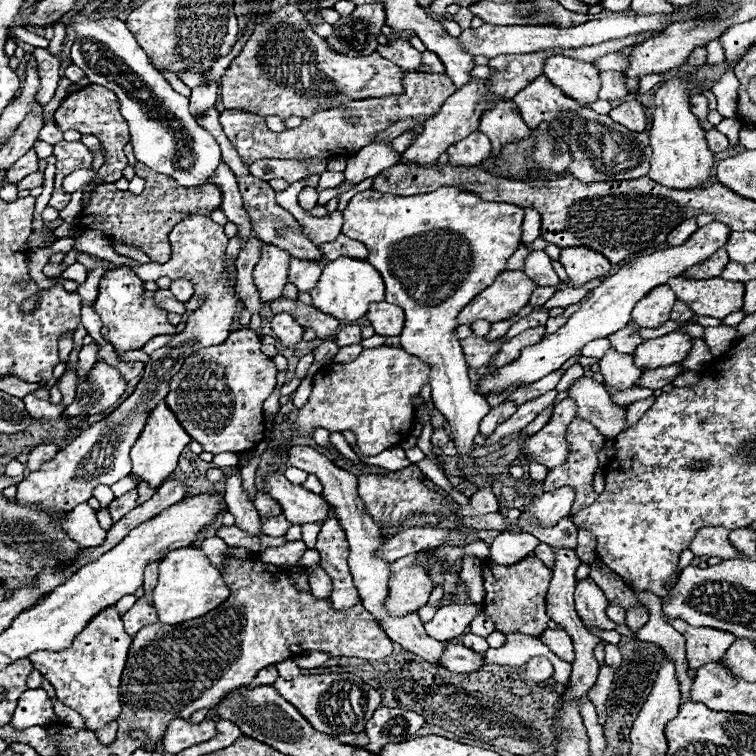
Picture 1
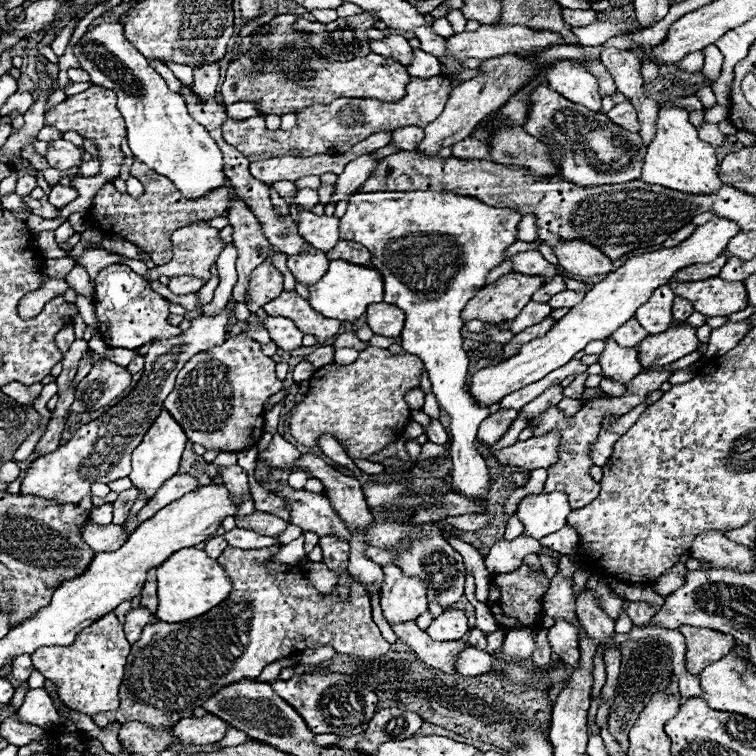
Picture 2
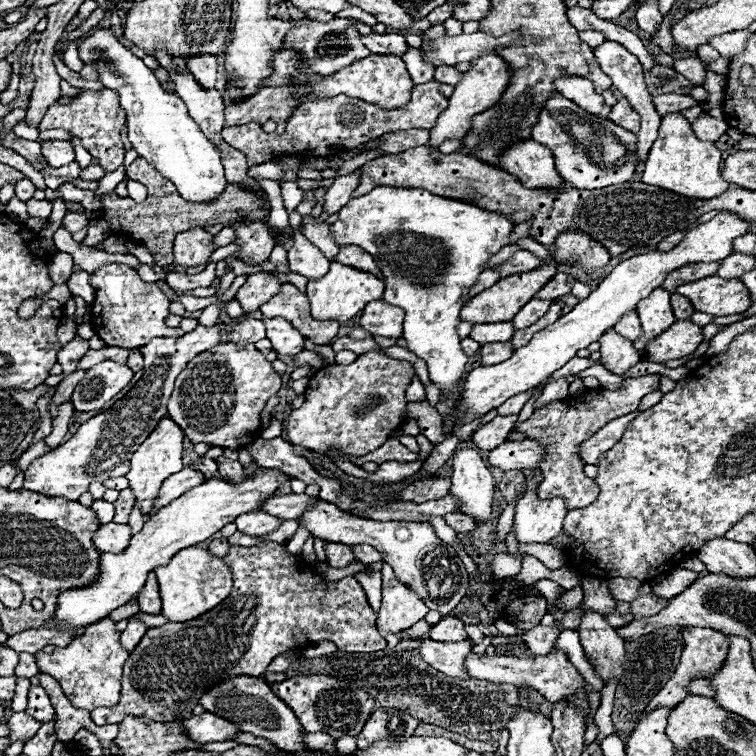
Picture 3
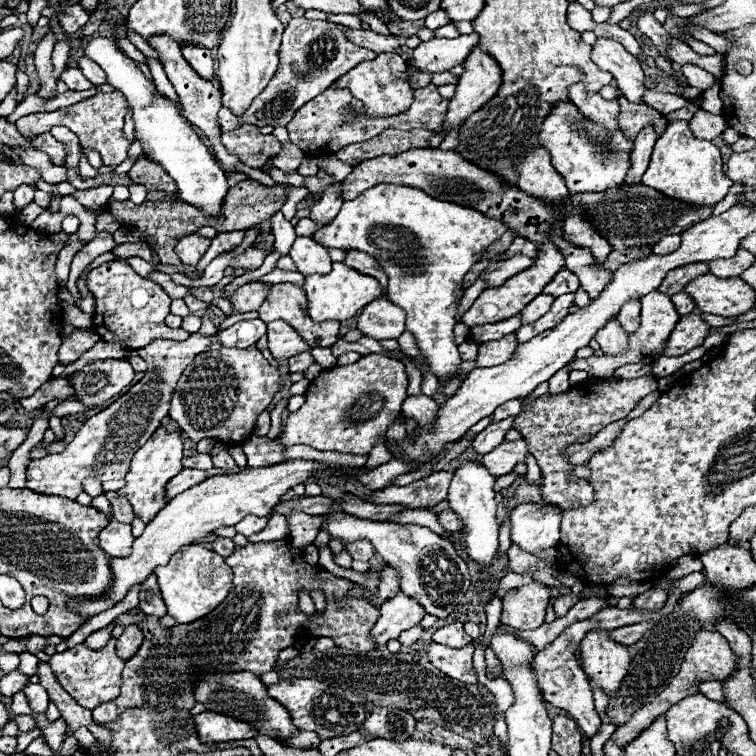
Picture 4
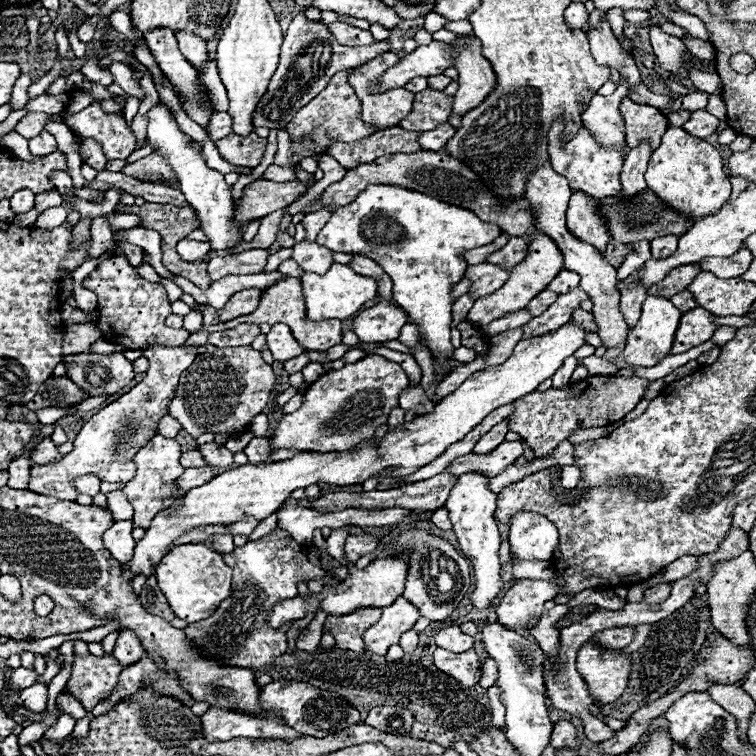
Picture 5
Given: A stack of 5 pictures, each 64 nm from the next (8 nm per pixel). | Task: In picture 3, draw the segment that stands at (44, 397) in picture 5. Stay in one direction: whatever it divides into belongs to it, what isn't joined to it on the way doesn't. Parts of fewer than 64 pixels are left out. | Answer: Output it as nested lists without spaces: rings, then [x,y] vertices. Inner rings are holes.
[[[42,384],[42,386],[36,386],[36,390],[32,390],[32,392],[22,392],[22,390],[6,390],[6,392],[12,394],[12,398],[14,398],[20,406],[24,406],[26,410],[36,410],[38,398],[46,396],[48,390],[50,390],[50,386]]]

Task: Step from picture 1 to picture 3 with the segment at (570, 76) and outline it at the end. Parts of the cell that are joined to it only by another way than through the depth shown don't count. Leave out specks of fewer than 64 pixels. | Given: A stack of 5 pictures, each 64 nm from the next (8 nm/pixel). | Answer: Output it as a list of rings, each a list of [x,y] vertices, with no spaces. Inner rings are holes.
[[[558,78],[556,82],[556,90],[576,102],[582,110],[598,116],[598,118],[608,118],[610,112],[612,112],[612,106],[608,106],[604,102],[604,98],[593,90],[593,84],[591,80],[586,80],[586,78]]]

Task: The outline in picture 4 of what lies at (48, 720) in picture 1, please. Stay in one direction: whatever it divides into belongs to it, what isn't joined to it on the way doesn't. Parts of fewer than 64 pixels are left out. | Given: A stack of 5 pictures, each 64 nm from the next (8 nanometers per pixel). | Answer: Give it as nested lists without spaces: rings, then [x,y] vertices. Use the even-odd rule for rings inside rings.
[[[28,684],[24,688],[24,694],[26,694],[26,700],[30,704],[30,708],[34,712],[40,712],[40,714],[46,714],[46,708],[48,708],[48,694],[46,694],[46,688],[42,688],[40,684]]]

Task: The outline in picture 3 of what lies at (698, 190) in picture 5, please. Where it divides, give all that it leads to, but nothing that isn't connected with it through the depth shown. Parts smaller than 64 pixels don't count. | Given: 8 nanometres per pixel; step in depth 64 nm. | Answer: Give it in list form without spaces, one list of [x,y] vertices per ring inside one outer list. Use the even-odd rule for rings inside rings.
[[[674,112],[668,116],[662,116],[662,124],[658,130],[658,138],[652,144],[652,150],[648,154],[642,182],[650,186],[660,186],[664,190],[670,190],[680,196],[688,198],[718,198],[718,194],[724,194],[730,184],[722,180],[720,172],[720,150],[714,146],[714,142],[702,142],[694,136],[690,122]]]

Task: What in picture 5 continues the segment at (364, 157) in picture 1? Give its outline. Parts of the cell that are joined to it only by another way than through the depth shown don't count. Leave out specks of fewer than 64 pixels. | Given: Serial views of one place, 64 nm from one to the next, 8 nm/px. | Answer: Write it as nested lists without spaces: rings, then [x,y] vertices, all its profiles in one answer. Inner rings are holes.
[[[318,210],[318,212],[312,212],[312,214],[306,214],[302,218],[302,226],[306,228],[306,238],[308,242],[316,242],[316,234],[322,230],[324,222],[328,222],[328,218],[332,216],[332,210]]]

